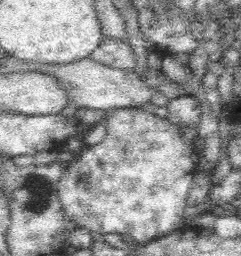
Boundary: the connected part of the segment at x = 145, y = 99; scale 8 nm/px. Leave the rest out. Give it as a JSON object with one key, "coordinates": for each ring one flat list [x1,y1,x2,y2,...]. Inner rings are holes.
{"coordinates":[[89,57,73,63,43,65,43,67,33,68,61,81,62,87,67,90,69,103,77,109,85,107,111,112,116,109,143,107,143,105,150,103,151,96,155,93,146,81,142,81,137,76,134,69,127,71,111,68]]}

